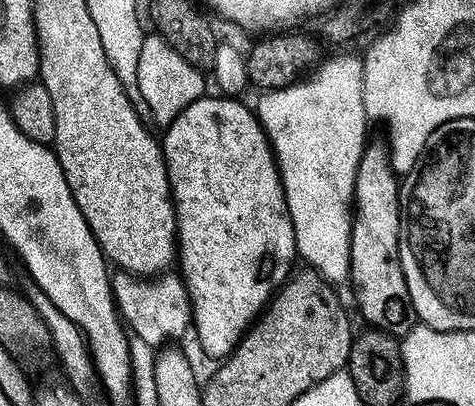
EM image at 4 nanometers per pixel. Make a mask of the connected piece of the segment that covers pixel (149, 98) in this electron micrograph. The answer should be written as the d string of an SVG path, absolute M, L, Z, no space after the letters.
M157 32L143 37L140 60L136 64L136 84L142 97L141 105L159 122L162 128L169 126L188 104L200 100L207 93L203 71L196 69L180 52L176 52Z

